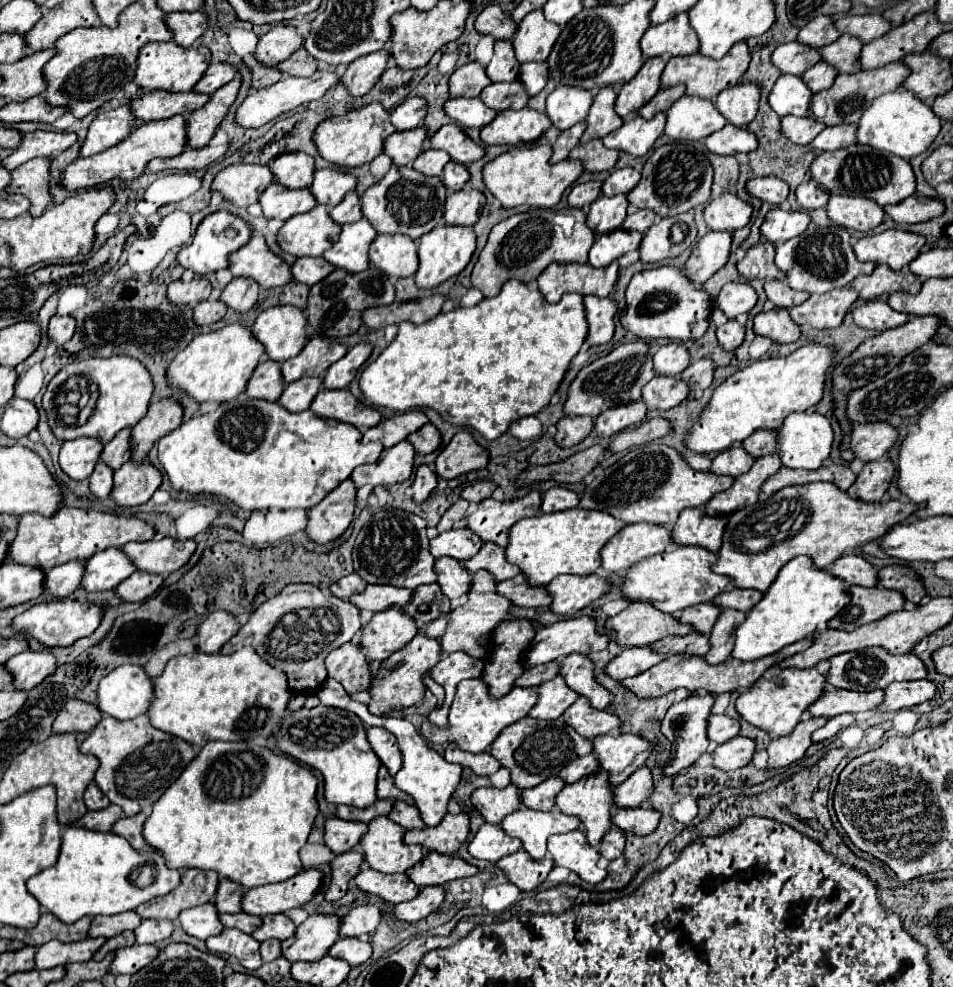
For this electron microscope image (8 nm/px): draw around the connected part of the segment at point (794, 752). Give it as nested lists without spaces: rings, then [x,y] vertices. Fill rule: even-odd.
[[[810,718],[806,722],[800,722],[798,728],[792,730],[792,734],[782,736],[782,738],[774,738],[766,746],[766,752],[768,752],[766,770],[780,770],[790,764],[796,764],[804,756],[808,746],[812,744],[810,736],[818,728],[822,728],[822,724],[826,724],[826,718]]]

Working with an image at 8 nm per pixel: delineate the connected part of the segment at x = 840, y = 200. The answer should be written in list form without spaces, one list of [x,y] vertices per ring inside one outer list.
[[[832,194],[826,206],[828,218],[848,230],[868,232],[884,220],[884,210],[872,198]]]

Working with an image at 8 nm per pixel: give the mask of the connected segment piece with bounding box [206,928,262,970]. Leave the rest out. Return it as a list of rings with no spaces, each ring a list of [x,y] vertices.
[[[228,928],[220,936],[208,938],[206,946],[212,954],[228,954],[228,956],[238,958],[238,962],[246,970],[256,970],[262,966],[262,960],[258,956],[260,942],[254,940],[250,934]]]

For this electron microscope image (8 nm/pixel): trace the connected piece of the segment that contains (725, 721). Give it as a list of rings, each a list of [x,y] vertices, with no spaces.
[[[724,714],[710,716],[710,720],[708,720],[708,740],[716,742],[716,744],[724,744],[724,742],[732,740],[734,736],[738,736],[738,730],[740,730],[740,722],[732,720]]]

